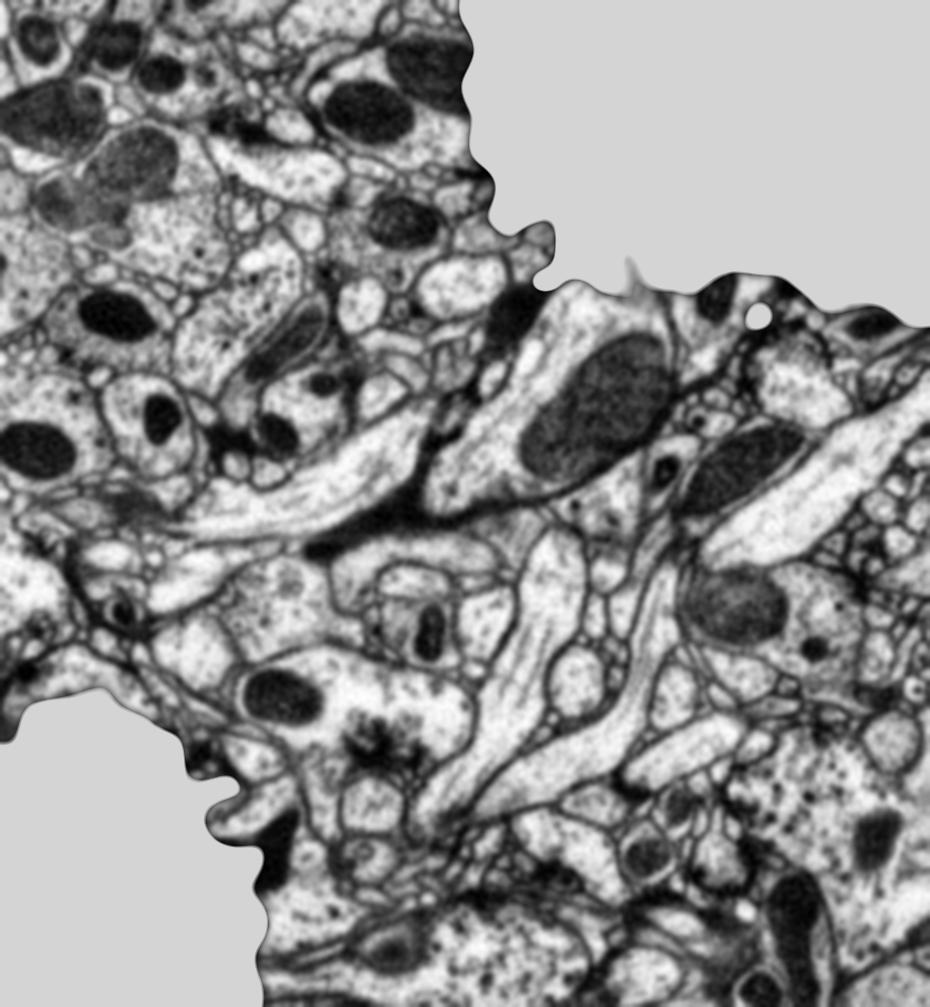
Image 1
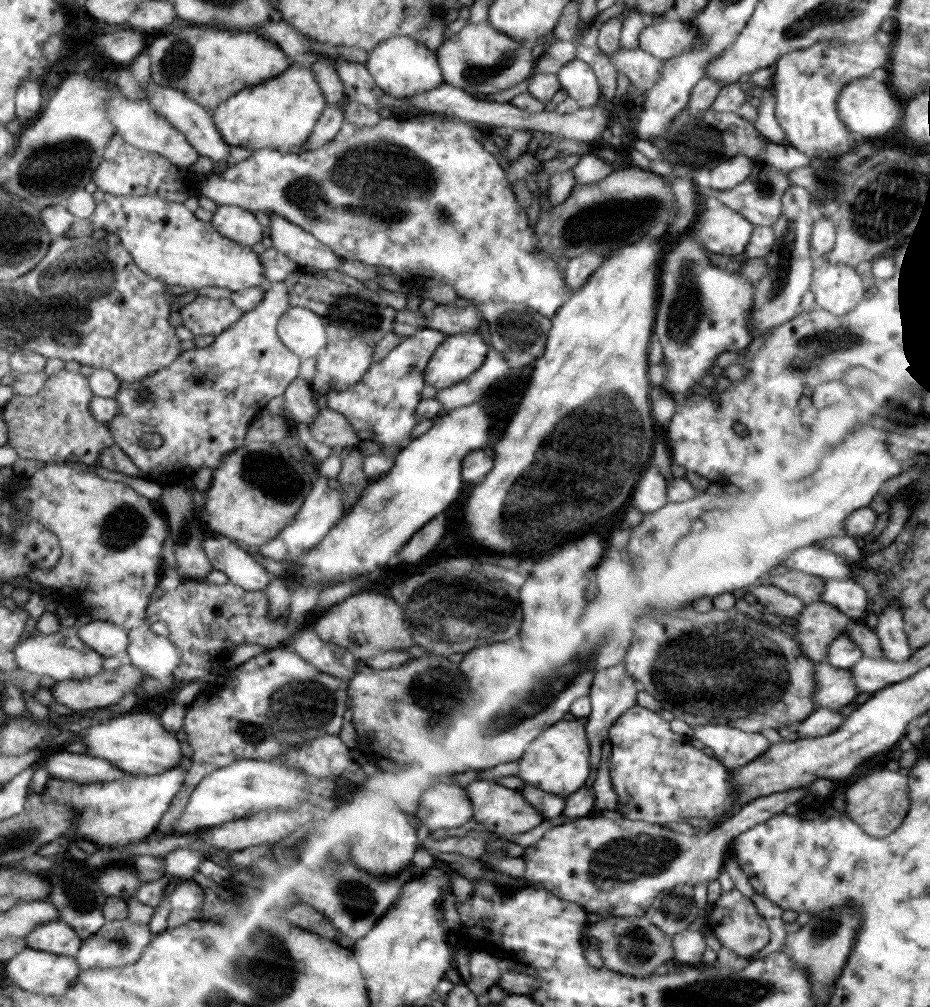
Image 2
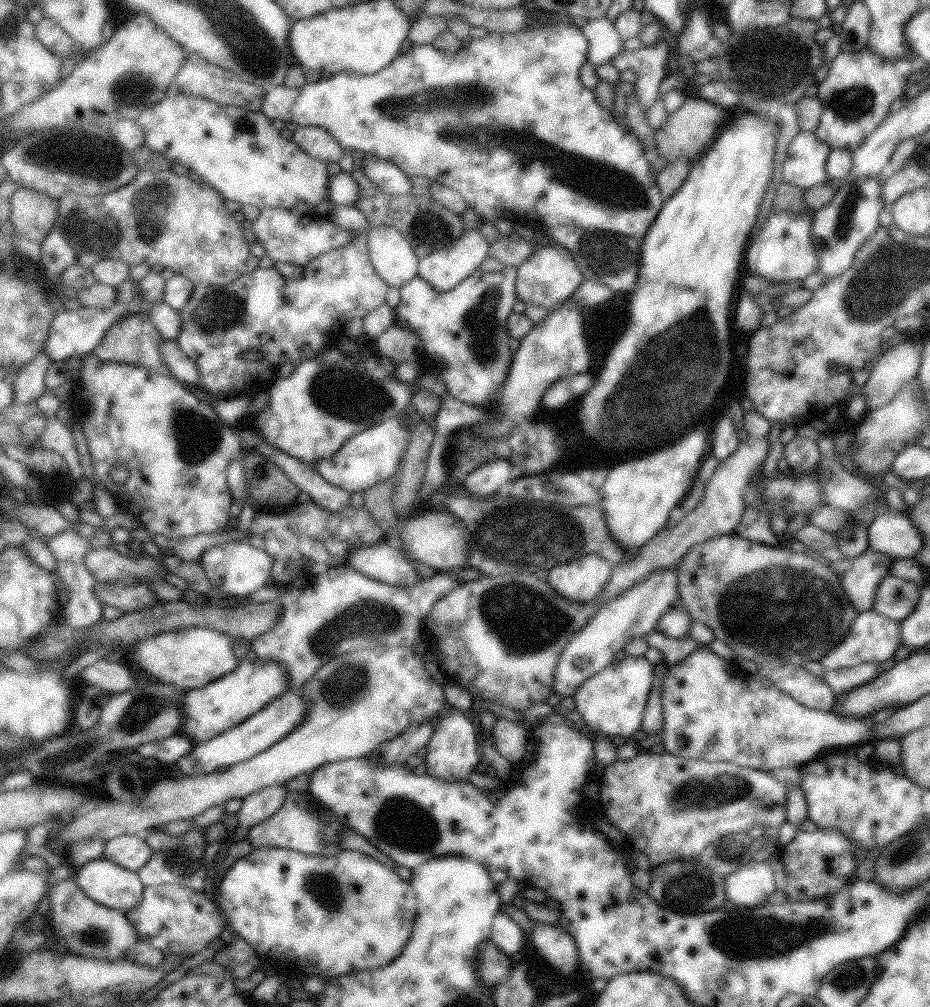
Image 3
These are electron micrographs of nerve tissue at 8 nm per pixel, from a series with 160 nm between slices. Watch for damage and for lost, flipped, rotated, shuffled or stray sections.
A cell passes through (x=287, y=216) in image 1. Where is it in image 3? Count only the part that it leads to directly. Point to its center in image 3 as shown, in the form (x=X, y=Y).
(x=396, y=260)

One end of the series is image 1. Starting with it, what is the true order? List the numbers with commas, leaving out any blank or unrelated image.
1, 2, 3

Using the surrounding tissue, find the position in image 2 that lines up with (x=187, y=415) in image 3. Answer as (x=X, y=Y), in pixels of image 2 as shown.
(x=107, y=507)

